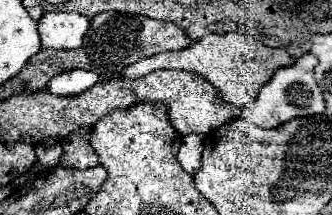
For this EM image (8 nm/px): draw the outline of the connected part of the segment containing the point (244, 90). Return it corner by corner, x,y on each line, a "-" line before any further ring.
211,33
211,35
205,35
201,41
193,43
191,47
179,49
179,51
163,51
153,57
141,59
141,61
129,65
121,75
123,77
143,77
157,69
193,71
193,73
199,73
201,77
209,79
217,87
217,91
225,103
245,107
259,95
259,89
273,77
273,73
279,67
289,67
293,63
295,63
295,59
285,49
265,47
265,45
253,41
251,37
247,37
245,33
243,35
241,33
225,33
225,35

